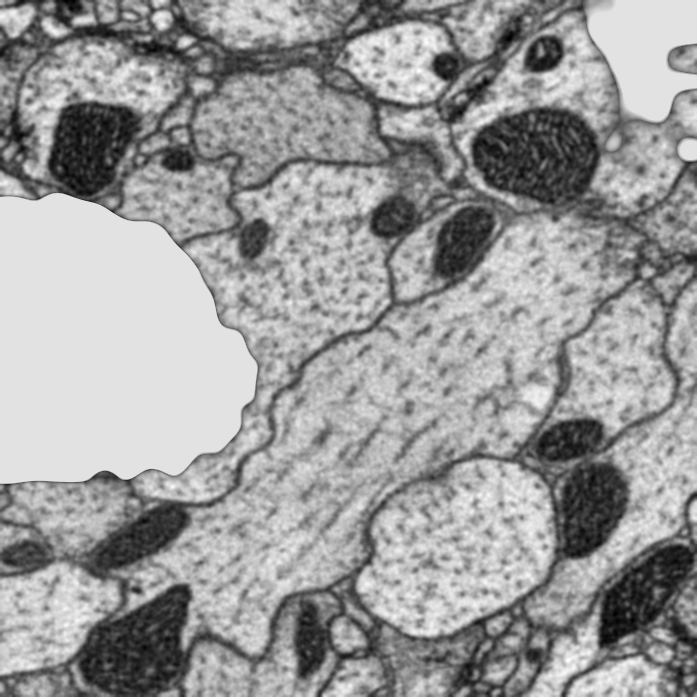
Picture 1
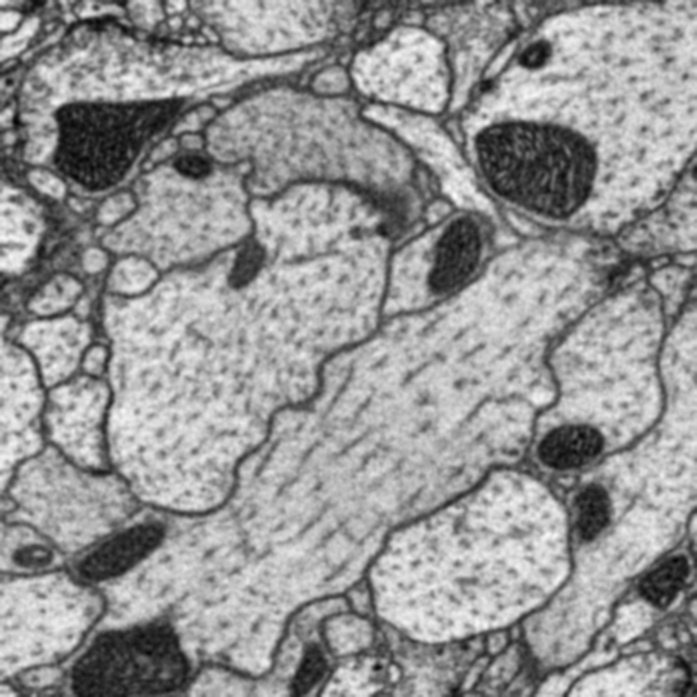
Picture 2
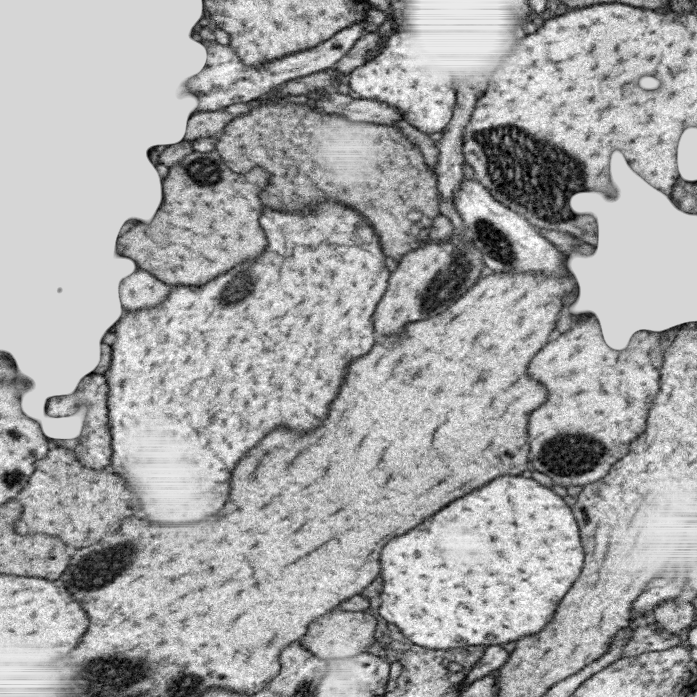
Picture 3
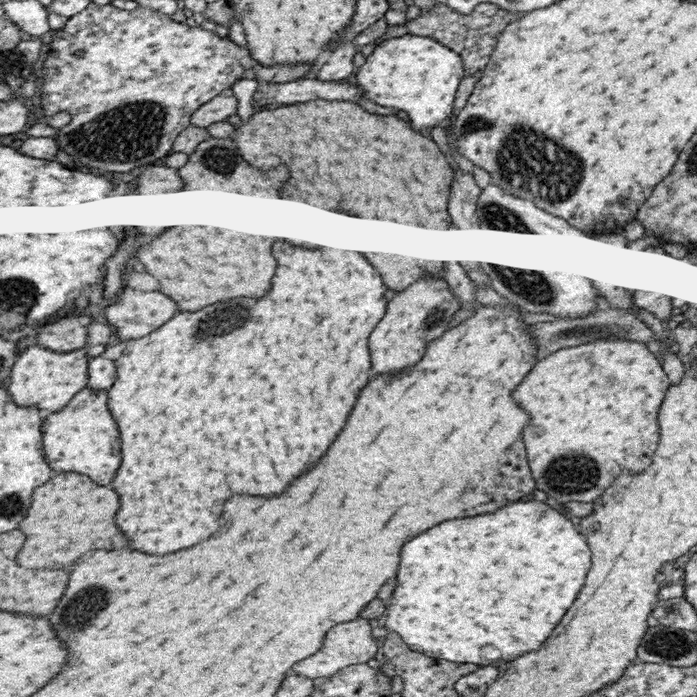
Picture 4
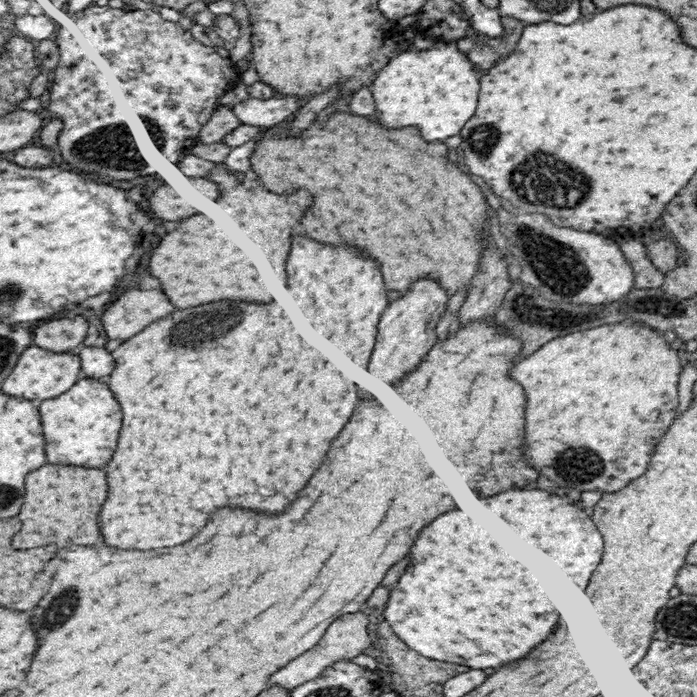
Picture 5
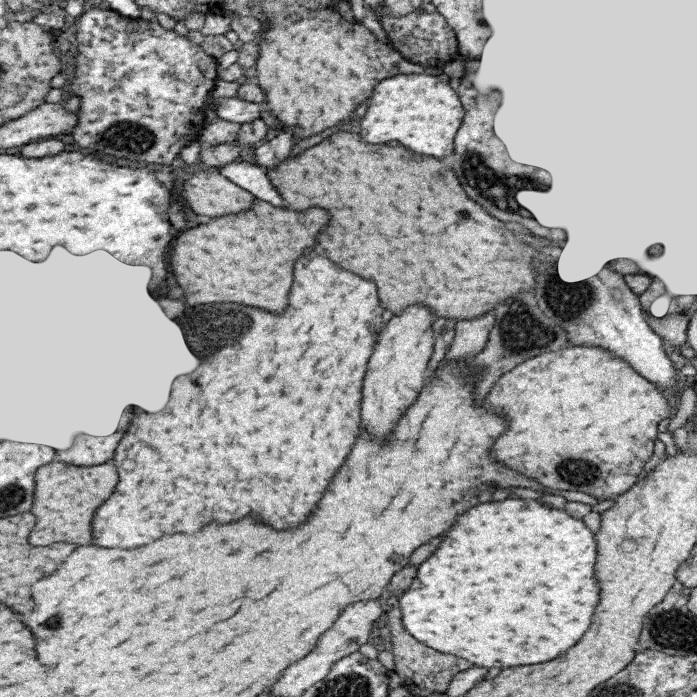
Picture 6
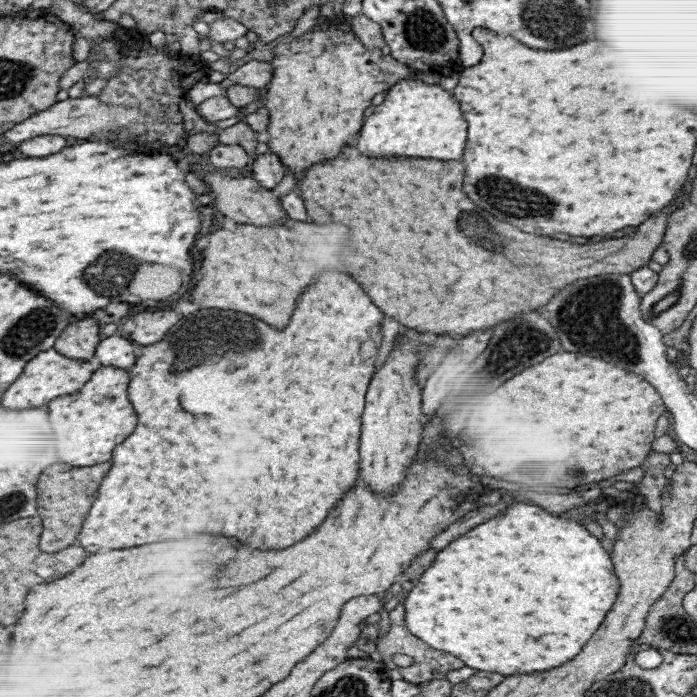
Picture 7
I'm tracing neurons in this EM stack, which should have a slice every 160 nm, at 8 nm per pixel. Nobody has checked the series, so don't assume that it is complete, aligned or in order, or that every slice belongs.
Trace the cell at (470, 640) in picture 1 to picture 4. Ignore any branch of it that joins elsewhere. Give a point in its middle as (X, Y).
(428, 688)

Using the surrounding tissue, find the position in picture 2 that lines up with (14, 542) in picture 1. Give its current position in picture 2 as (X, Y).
(14, 542)

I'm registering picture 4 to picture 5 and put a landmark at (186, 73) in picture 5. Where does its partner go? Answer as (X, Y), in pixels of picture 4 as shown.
(185, 62)

